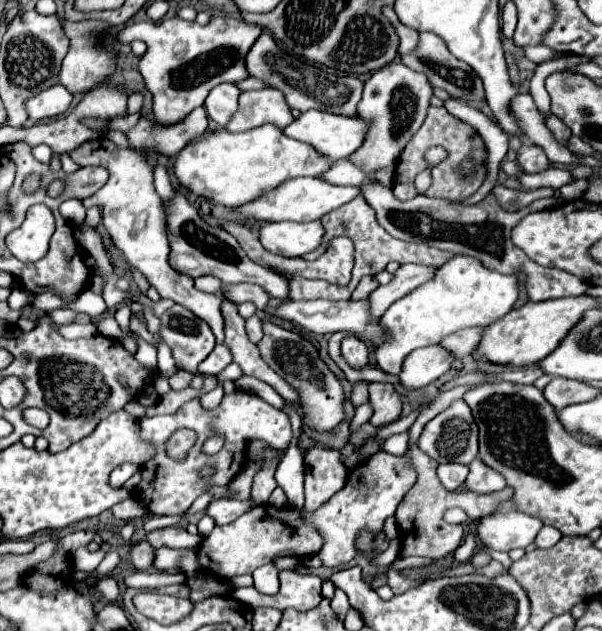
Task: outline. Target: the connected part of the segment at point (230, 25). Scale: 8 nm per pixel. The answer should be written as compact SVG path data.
M170 17L158 23L148 21L126 25L126 29L118 35L118 41L130 43L134 39L142 39L148 45L138 67L146 87L154 95L154 119L162 125L172 125L182 121L192 109L204 105L204 97L214 85L226 81L238 83L250 77L244 69L244 57L260 33L262 29L258 25L232 17L212 17L208 25Z

